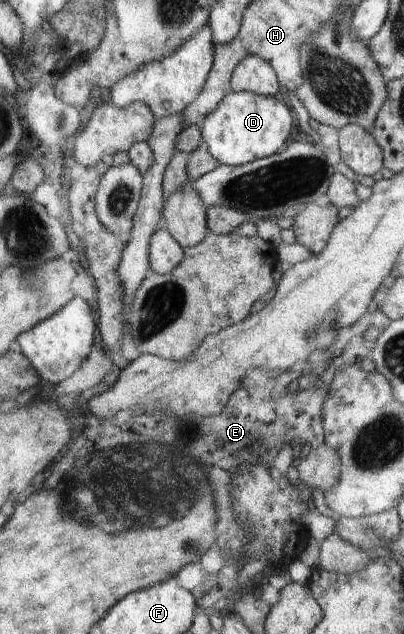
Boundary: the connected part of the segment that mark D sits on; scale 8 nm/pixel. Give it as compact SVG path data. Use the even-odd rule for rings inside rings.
M228 91L216 112L199 123L202 145L219 165L241 166L277 154L293 129L291 113L283 103L250 92Z

